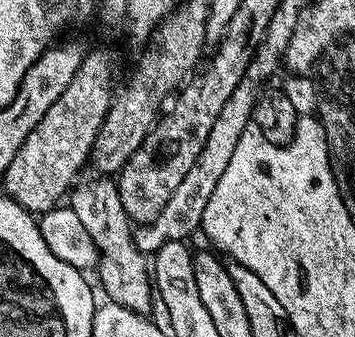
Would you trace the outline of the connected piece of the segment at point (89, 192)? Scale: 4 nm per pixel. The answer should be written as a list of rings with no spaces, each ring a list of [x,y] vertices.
[[[111,178],[95,179],[97,180],[80,179],[70,189],[69,206],[77,212],[77,217],[81,218],[82,225],[96,244],[97,273],[99,272],[99,280],[107,291],[106,299],[112,304],[132,308],[140,314],[150,313],[153,277],[144,253],[140,252],[131,237],[133,224],[127,215],[127,208],[121,206],[119,185]]]

